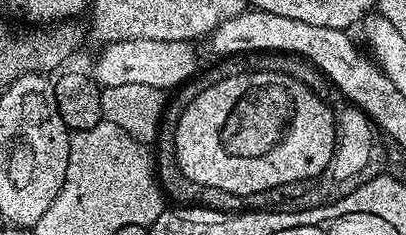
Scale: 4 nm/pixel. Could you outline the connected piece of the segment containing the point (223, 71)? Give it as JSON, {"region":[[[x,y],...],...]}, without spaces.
{"region":[[[254,51],[244,55],[226,55],[220,61],[217,61],[214,67],[209,67],[206,71],[204,68],[204,70],[194,75],[193,78],[189,79],[186,83],[182,83],[180,87],[172,92],[171,98],[165,104],[163,122],[155,140],[155,174],[162,192],[164,192],[174,204],[200,205],[212,211],[232,211],[234,213],[242,210],[242,196],[236,195],[235,193],[227,193],[227,189],[204,187],[195,181],[191,181],[184,175],[179,169],[177,154],[173,148],[173,129],[177,126],[183,109],[187,109],[187,105],[191,105],[191,101],[195,97],[199,97],[199,93],[203,93],[203,89],[211,89],[211,85],[219,85],[219,81],[227,81],[227,77],[235,77],[248,71],[288,72],[290,70],[289,63],[291,63],[290,56],[276,51]]]}

